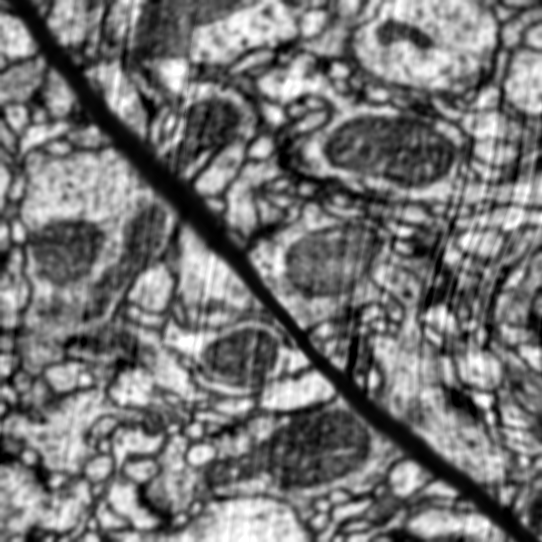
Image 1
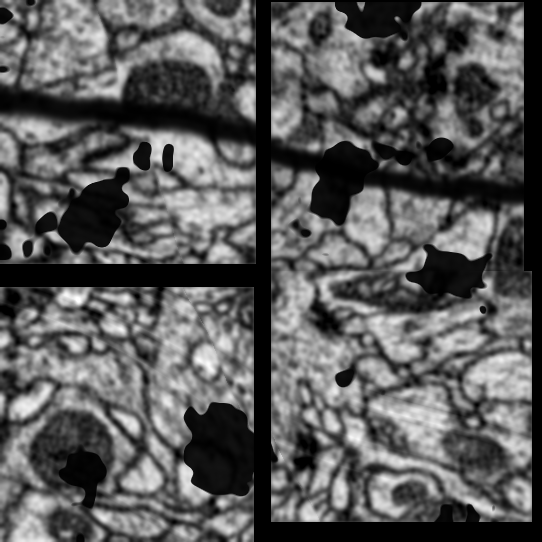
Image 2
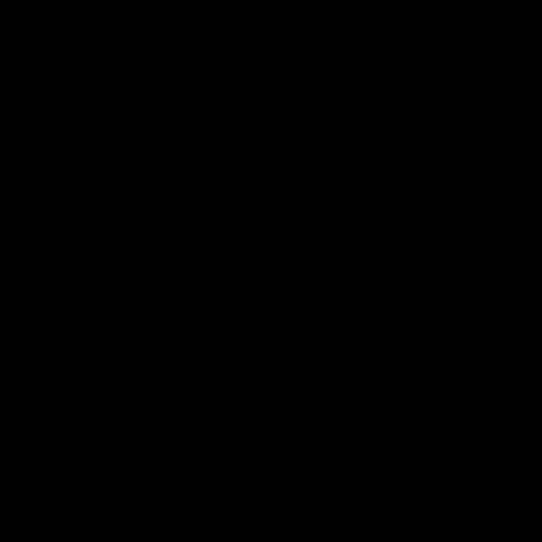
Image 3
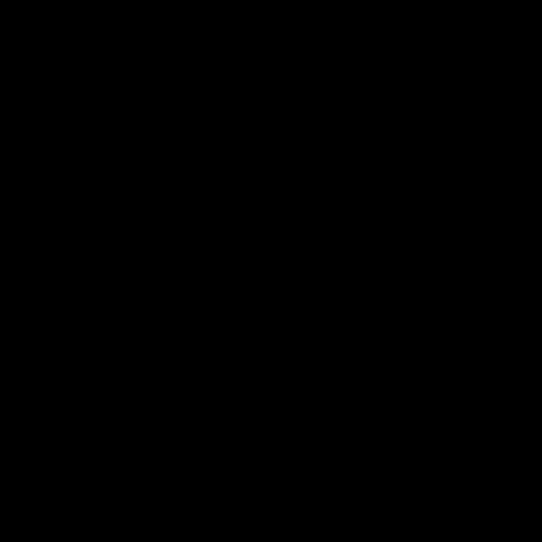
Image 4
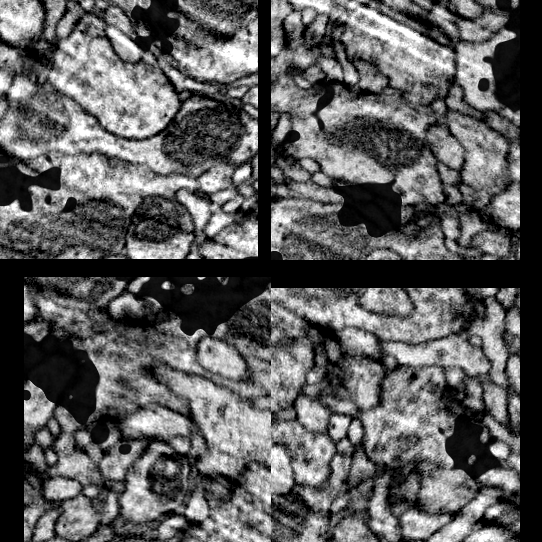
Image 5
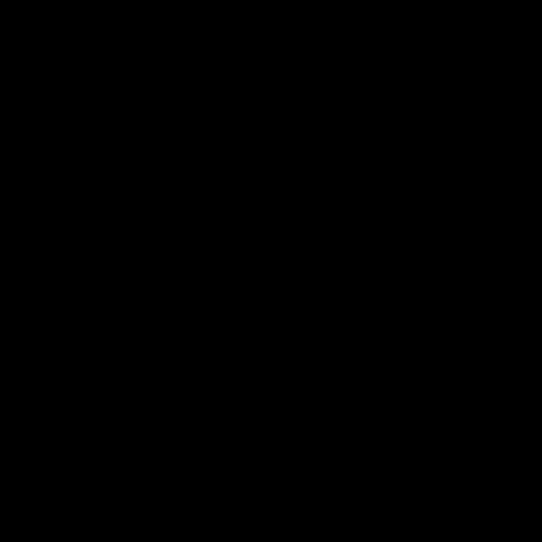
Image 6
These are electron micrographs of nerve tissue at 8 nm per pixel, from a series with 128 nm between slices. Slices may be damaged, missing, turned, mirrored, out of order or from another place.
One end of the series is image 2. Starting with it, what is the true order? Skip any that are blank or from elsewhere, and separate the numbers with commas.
2, 1, 5

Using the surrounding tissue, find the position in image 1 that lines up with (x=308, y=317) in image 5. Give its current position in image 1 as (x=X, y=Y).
(x=318, y=295)

